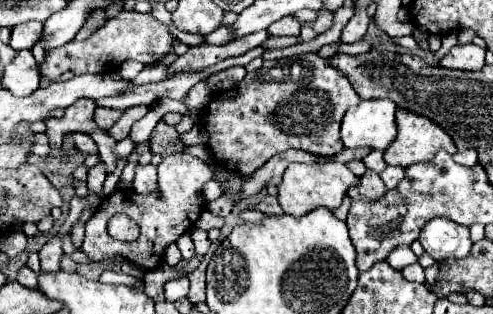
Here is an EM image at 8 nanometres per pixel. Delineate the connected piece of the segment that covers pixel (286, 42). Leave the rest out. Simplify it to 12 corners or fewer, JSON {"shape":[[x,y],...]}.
{"shape":[[269,37],[263,47],[289,47],[301,43],[301,37]]}

